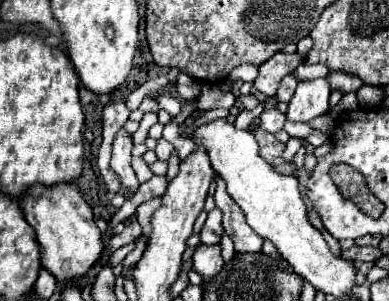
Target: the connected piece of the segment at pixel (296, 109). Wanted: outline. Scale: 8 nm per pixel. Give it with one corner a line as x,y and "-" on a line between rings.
314,79
314,81
302,81
296,87
294,97
288,103
286,119
292,123
308,123
320,115
328,113
328,97
330,87
326,79

